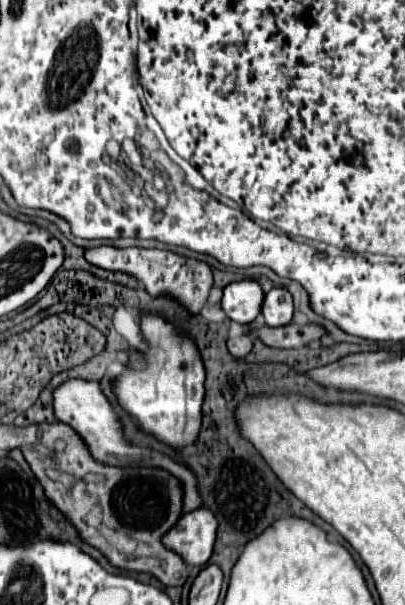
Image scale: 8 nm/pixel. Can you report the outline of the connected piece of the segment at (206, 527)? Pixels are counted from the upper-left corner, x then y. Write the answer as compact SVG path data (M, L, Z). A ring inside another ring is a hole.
M195 509L181 515L175 527L161 537L161 543L179 557L183 557L189 567L205 565L213 553L215 527L217 523L211 511Z

